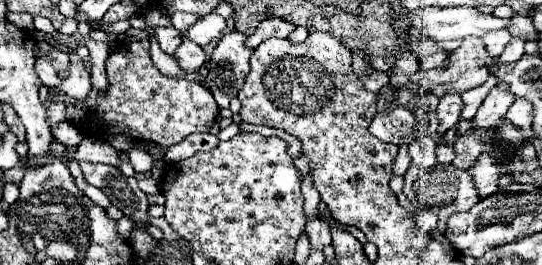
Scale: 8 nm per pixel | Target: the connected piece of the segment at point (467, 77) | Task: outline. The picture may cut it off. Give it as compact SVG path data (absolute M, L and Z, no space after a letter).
M470 37L470 39L464 39L462 45L454 51L448 53L448 61L446 61L446 67L438 67L438 69L430 69L430 71L418 71L414 75L414 83L422 89L422 91L430 91L438 97L446 95L446 93L466 93L474 87L480 87L482 83L488 81L490 77L490 65L494 63L494 57L488 53L486 45L482 41L478 41L476 37Z

